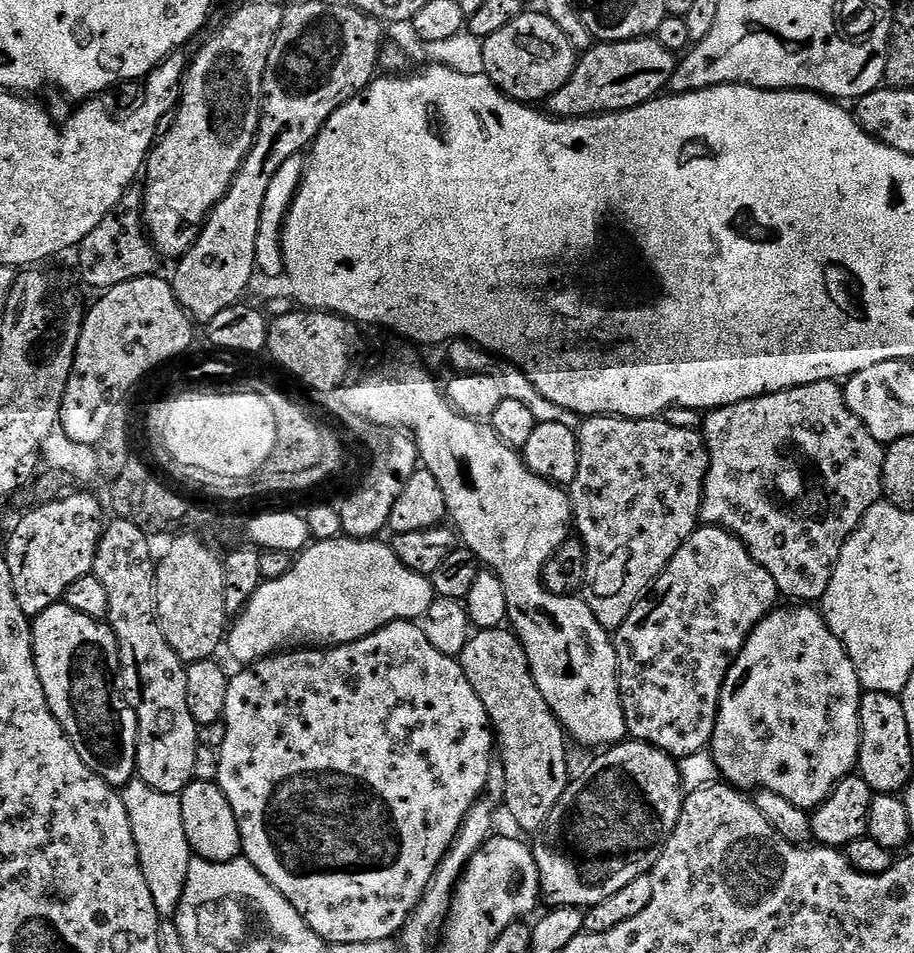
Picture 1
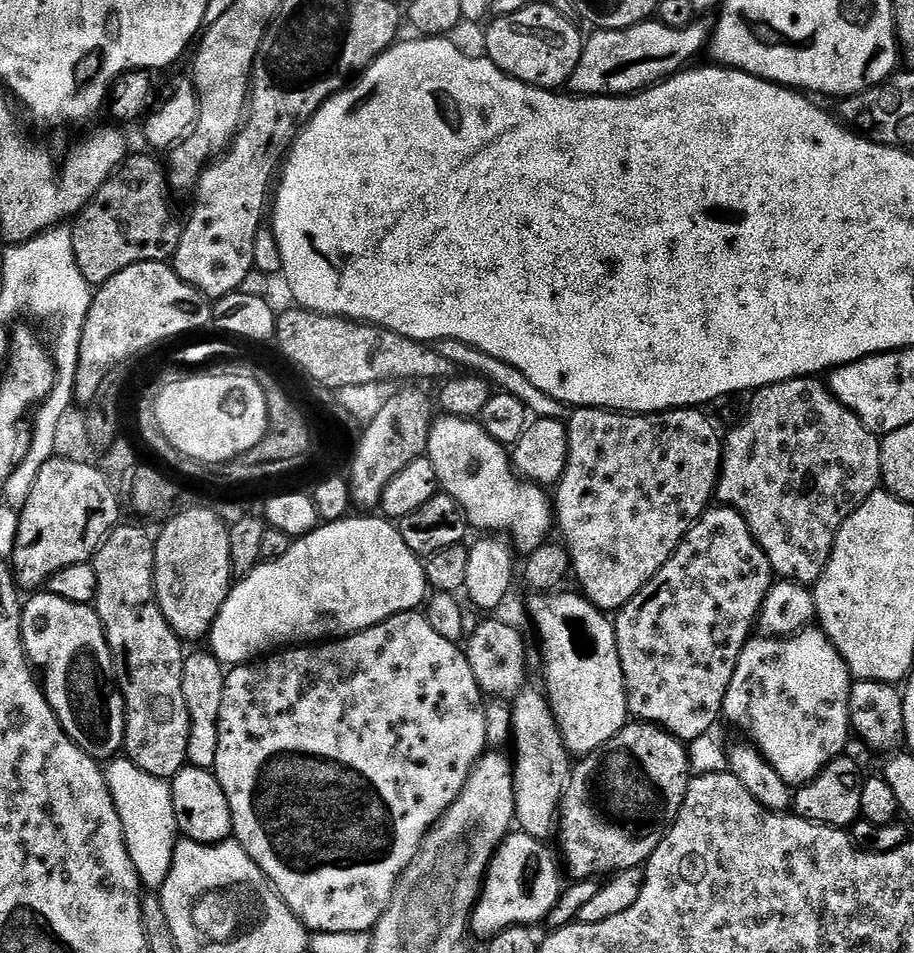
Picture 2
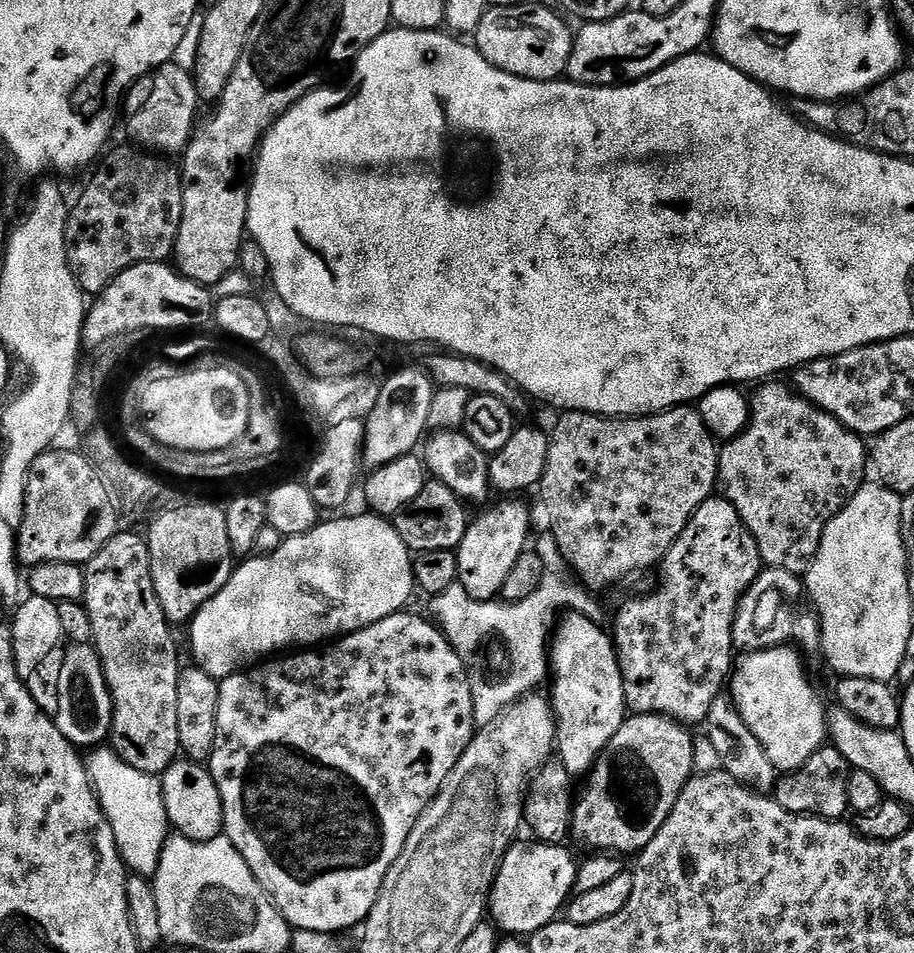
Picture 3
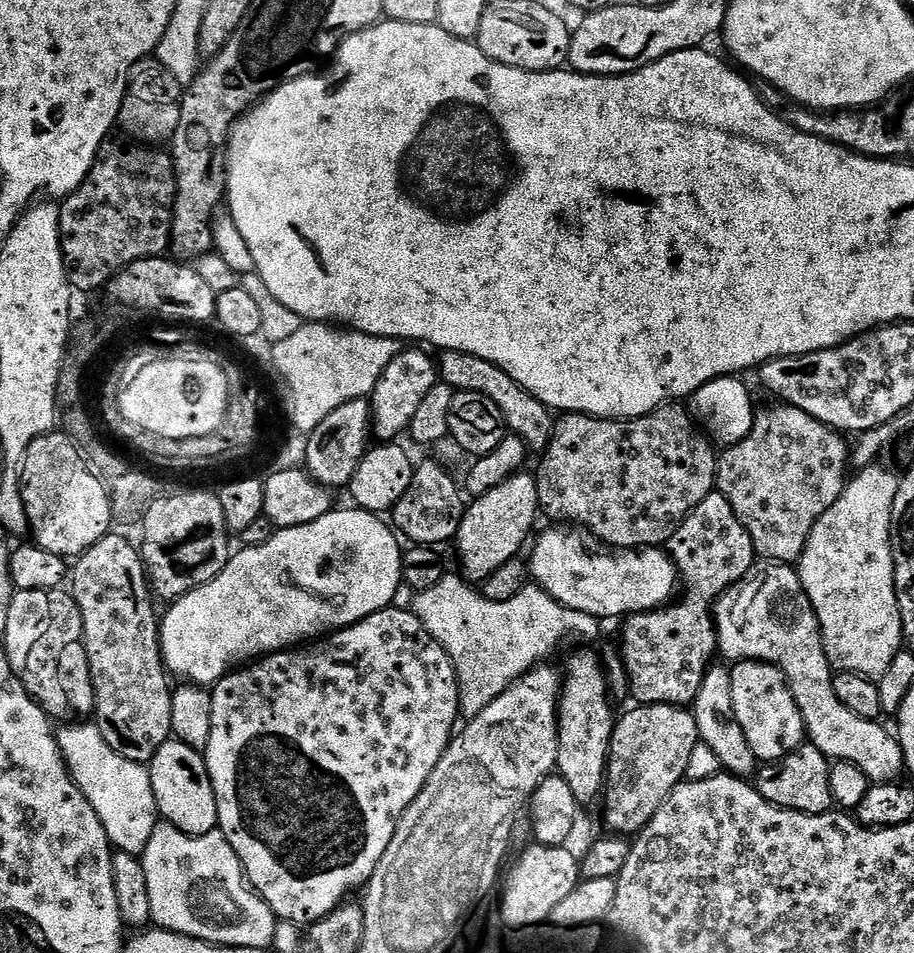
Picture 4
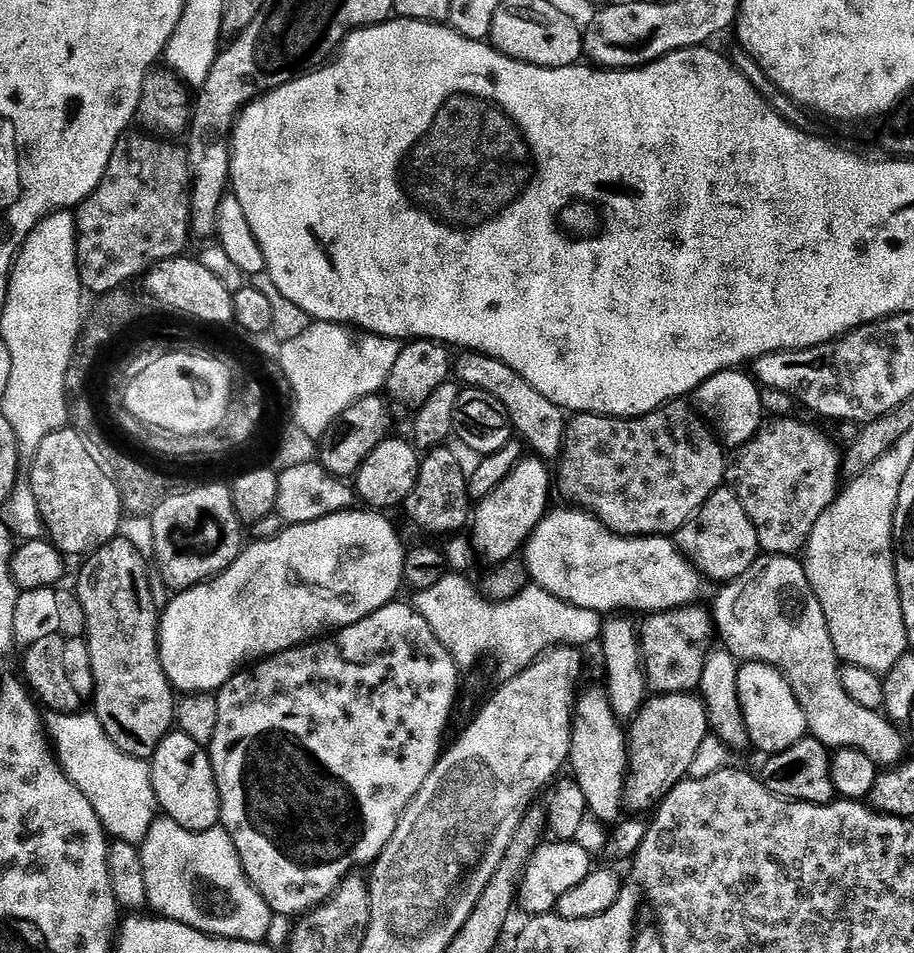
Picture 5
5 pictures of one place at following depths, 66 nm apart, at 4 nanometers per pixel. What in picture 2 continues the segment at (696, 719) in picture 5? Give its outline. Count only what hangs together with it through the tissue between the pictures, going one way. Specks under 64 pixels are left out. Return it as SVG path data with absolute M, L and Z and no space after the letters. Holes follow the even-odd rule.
M629 722L598 752L583 757L573 767L572 779L560 803L558 841L567 875L572 875L571 879L576 882L591 881L598 876L636 870L647 864L680 813L689 779L689 749L679 738L656 724Z

